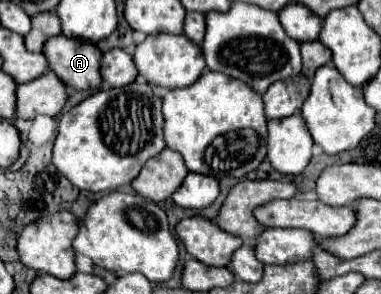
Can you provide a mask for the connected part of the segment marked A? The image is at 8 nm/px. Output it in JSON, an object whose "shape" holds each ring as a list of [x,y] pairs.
{"shape":[[[60,34],[44,44],[44,54],[50,62],[50,70],[56,72],[66,86],[76,90],[100,88],[102,52],[92,42],[80,42],[80,38]]]}

